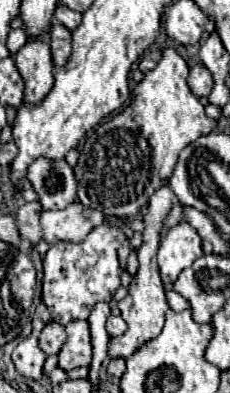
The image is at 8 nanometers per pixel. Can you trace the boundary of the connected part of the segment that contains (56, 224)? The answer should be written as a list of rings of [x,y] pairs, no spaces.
[[[79,201],[71,203],[59,211],[43,211],[41,213],[41,227],[43,239],[49,245],[57,241],[71,241],[81,243],[93,227],[105,223],[105,215],[101,211],[85,209]]]

